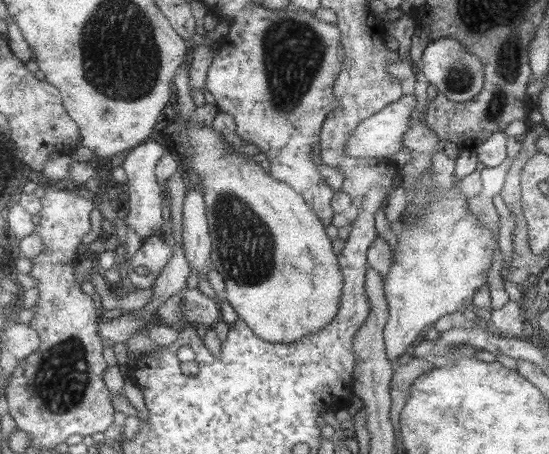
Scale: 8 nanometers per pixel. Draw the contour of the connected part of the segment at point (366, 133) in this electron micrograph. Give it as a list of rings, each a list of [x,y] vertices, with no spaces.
[[[403,95],[396,103],[388,104],[376,114],[368,116],[361,123],[358,123],[354,134],[350,136],[346,142],[344,153],[349,158],[369,158],[369,159],[385,159],[393,157],[396,152],[404,148],[404,135],[408,132],[409,122],[411,122],[411,114],[415,112],[415,96]]]

